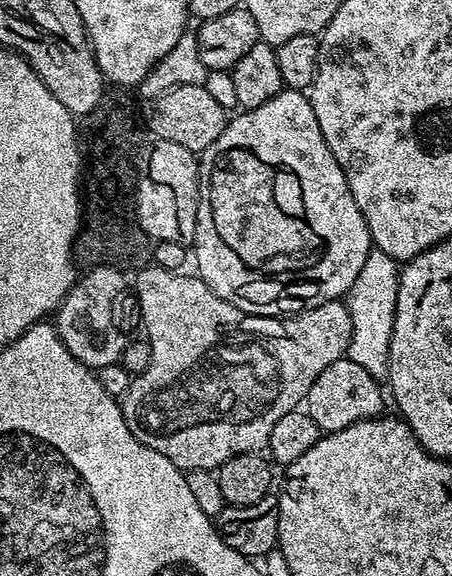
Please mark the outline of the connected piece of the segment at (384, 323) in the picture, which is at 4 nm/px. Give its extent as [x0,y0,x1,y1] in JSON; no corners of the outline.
[345,248,400,380]

